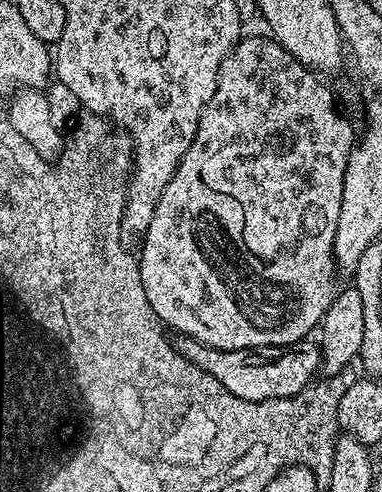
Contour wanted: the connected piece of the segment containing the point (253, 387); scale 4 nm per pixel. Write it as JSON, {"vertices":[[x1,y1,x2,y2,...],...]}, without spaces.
{"vertices":[[186,335,174,338,175,350,189,359,214,381,219,381,225,391,237,395,237,399,268,401,295,397,302,389,308,388,321,373,321,349,314,340,294,341,291,345,266,345,256,349,218,349,203,345]]}

